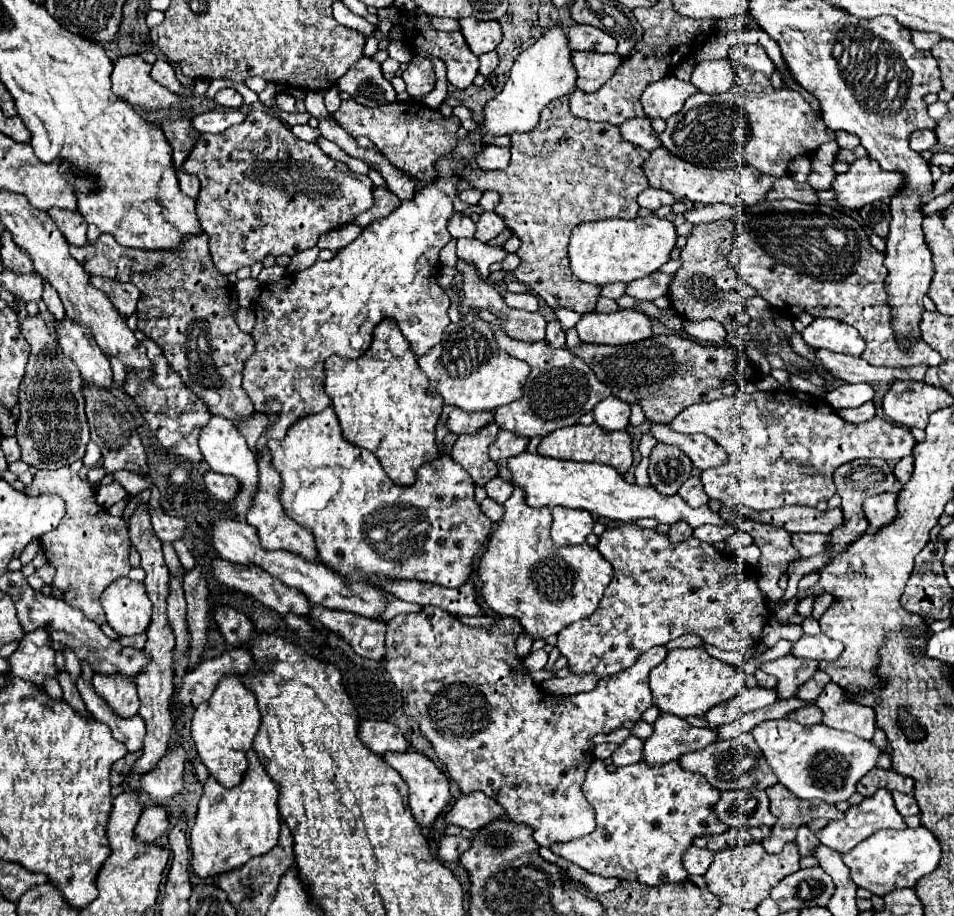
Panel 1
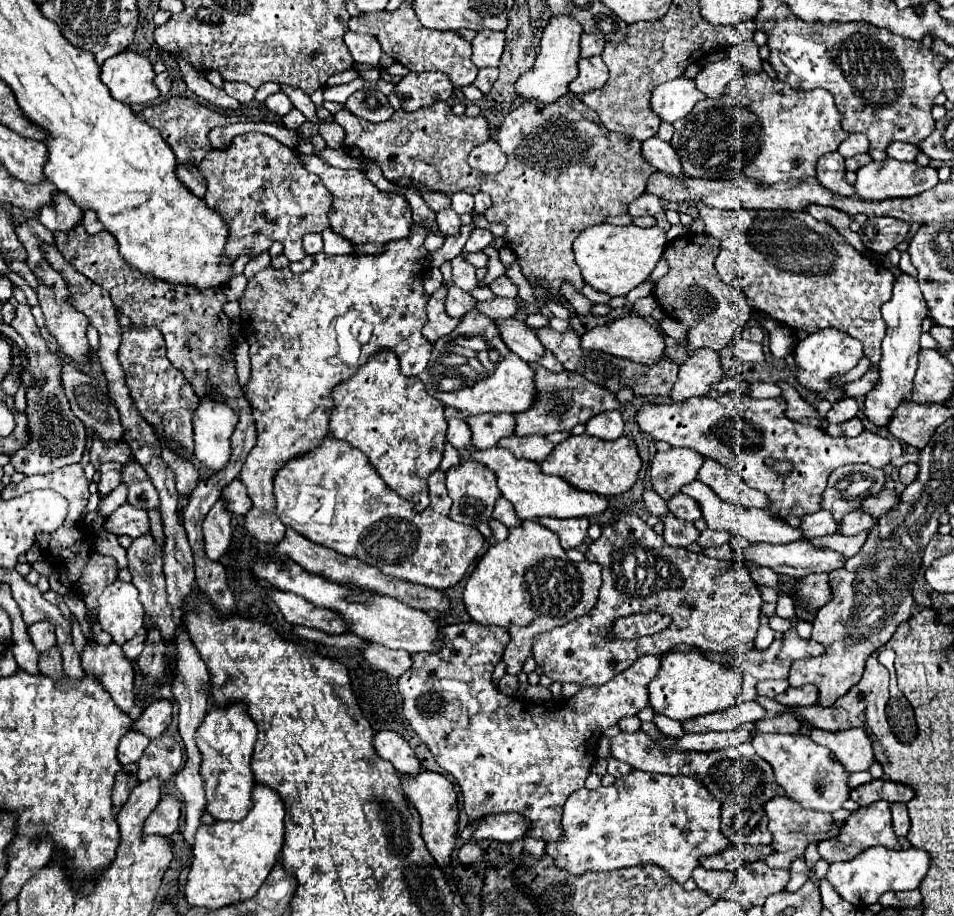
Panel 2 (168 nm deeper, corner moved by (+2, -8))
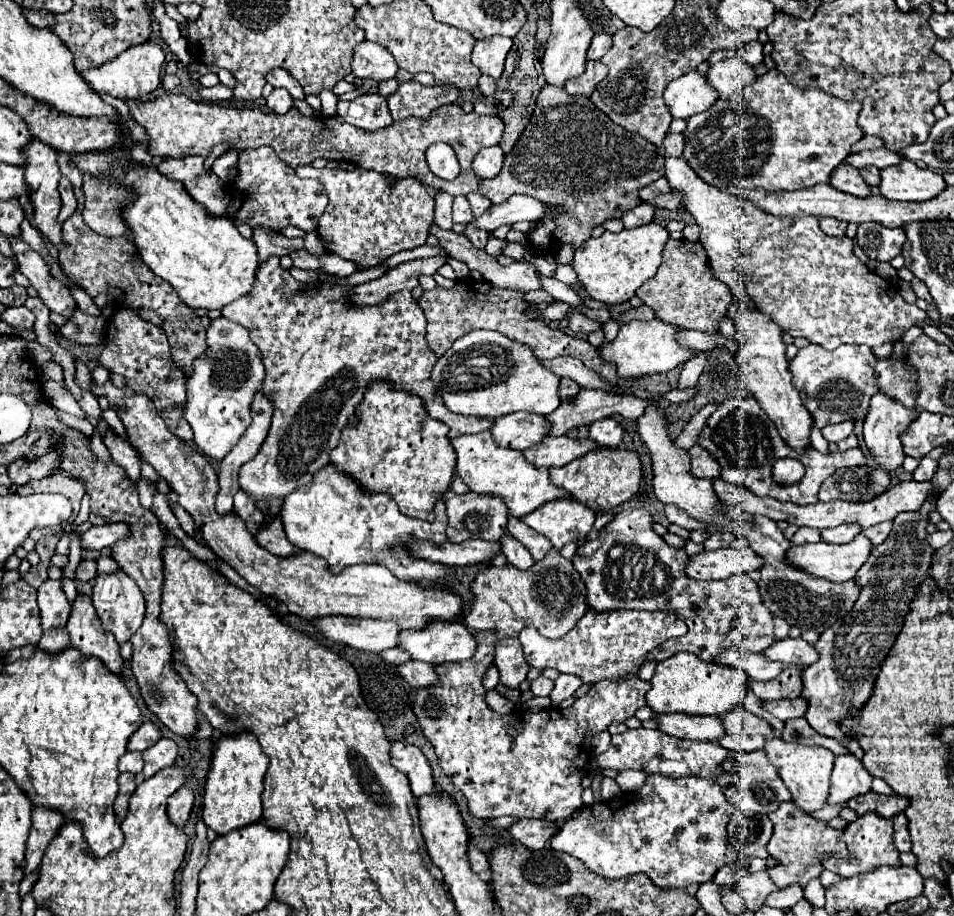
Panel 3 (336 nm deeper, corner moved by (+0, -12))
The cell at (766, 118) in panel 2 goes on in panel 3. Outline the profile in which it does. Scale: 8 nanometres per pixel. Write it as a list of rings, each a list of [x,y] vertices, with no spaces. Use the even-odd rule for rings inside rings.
[[[767,71],[765,75],[759,75],[741,97],[717,99],[707,111],[687,119],[687,129],[683,131],[683,157],[707,185],[717,189],[735,185],[743,189],[799,191],[817,183],[827,183],[831,171],[847,159],[851,145],[863,137],[861,129],[857,129],[859,111],[859,101],[843,101],[821,89],[795,87],[781,73]]]

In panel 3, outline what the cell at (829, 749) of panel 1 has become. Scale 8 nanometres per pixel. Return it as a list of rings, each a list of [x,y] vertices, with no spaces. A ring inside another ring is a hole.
[[[767,739],[763,751],[767,753],[767,759],[775,765],[779,777],[783,779],[785,787],[793,795],[793,803],[803,809],[805,813],[819,811],[827,805],[829,797],[829,783],[831,783],[831,771],[833,771],[833,759],[835,755],[825,747],[809,747],[801,743],[787,743],[783,739]]]

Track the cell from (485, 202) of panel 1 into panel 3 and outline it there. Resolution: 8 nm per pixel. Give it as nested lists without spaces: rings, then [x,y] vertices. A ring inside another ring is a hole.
[[[469,193],[467,199],[469,199],[469,203],[471,203],[471,209],[473,209],[475,217],[481,215],[481,213],[485,213],[485,211],[493,205],[487,197],[483,197],[483,195],[479,195],[479,193]]]

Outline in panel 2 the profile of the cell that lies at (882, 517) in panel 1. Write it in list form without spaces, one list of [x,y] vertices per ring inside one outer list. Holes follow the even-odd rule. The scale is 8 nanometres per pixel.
[[[857,509],[853,513],[847,513],[847,517],[843,517],[843,521],[839,525],[839,533],[841,535],[855,535],[859,531],[871,529],[873,525],[875,525],[875,519],[869,517],[867,513],[863,513],[861,509]]]

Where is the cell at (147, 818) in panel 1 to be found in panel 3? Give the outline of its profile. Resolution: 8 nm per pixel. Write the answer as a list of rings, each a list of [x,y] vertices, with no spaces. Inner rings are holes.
[[[185,785],[169,797],[167,817],[169,817],[169,821],[173,821],[175,827],[183,827],[187,823],[189,813],[193,809],[193,801],[195,801],[195,793],[191,787],[185,787]]]

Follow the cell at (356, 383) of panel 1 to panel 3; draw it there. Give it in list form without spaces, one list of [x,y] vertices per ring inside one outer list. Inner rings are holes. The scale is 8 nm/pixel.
[[[373,381],[369,383],[363,401],[357,405],[355,411],[355,423],[347,425],[341,431],[341,437],[337,441],[337,447],[331,451],[331,463],[335,463],[341,471],[351,475],[369,491],[383,491],[389,493],[397,505],[399,511],[423,521],[433,521],[433,507],[435,501],[441,497],[437,493],[445,493],[453,481],[455,475],[455,449],[451,447],[447,433],[449,427],[437,419],[431,419],[425,401],[419,395],[395,389],[389,381]]]

